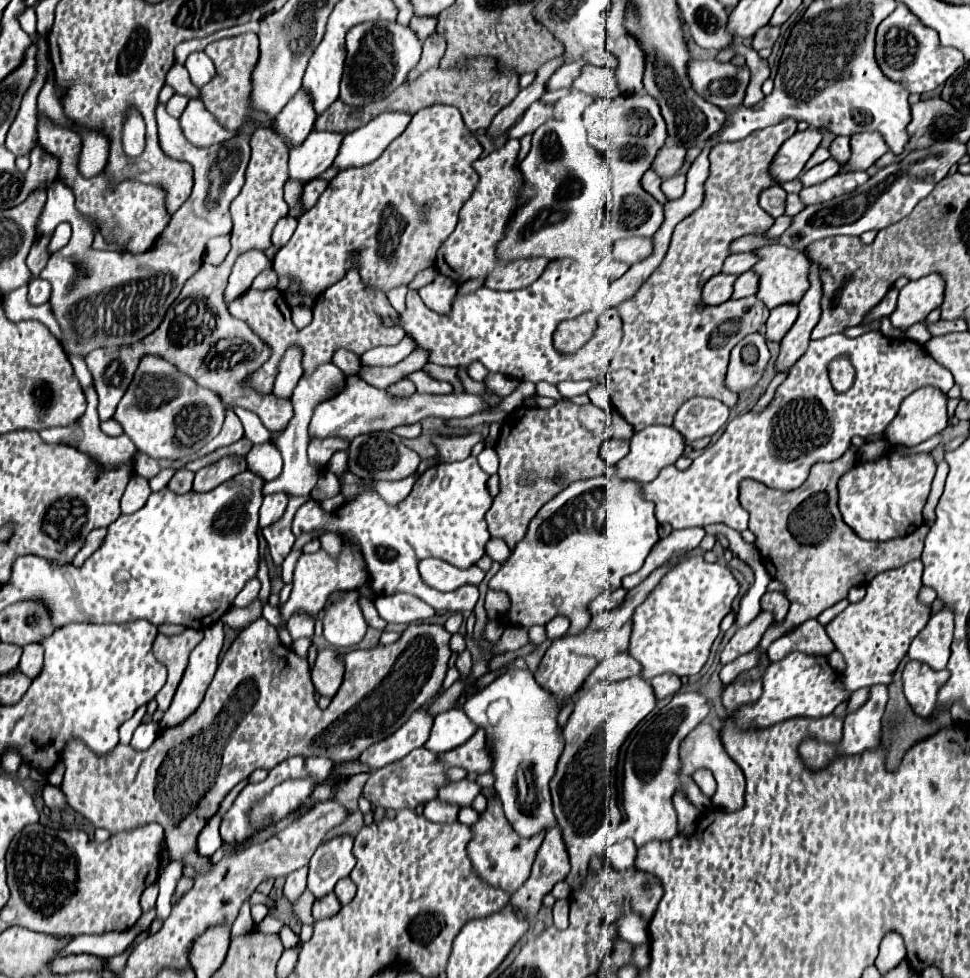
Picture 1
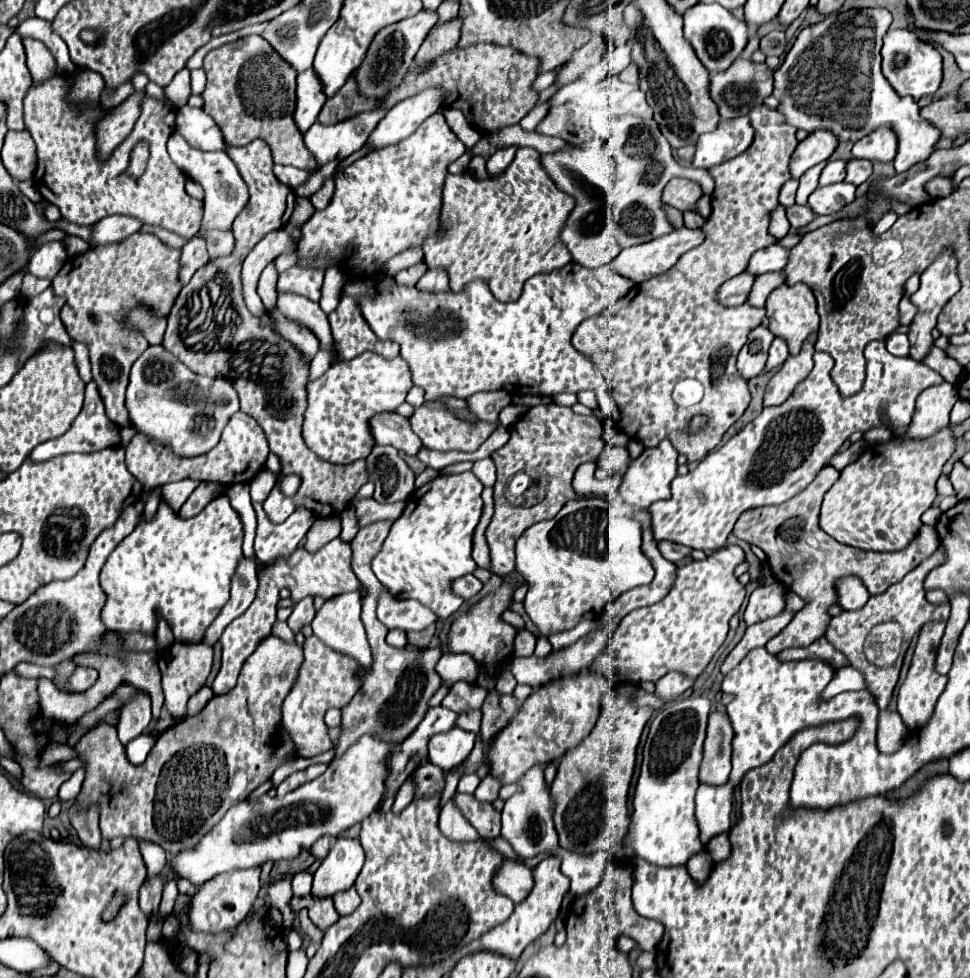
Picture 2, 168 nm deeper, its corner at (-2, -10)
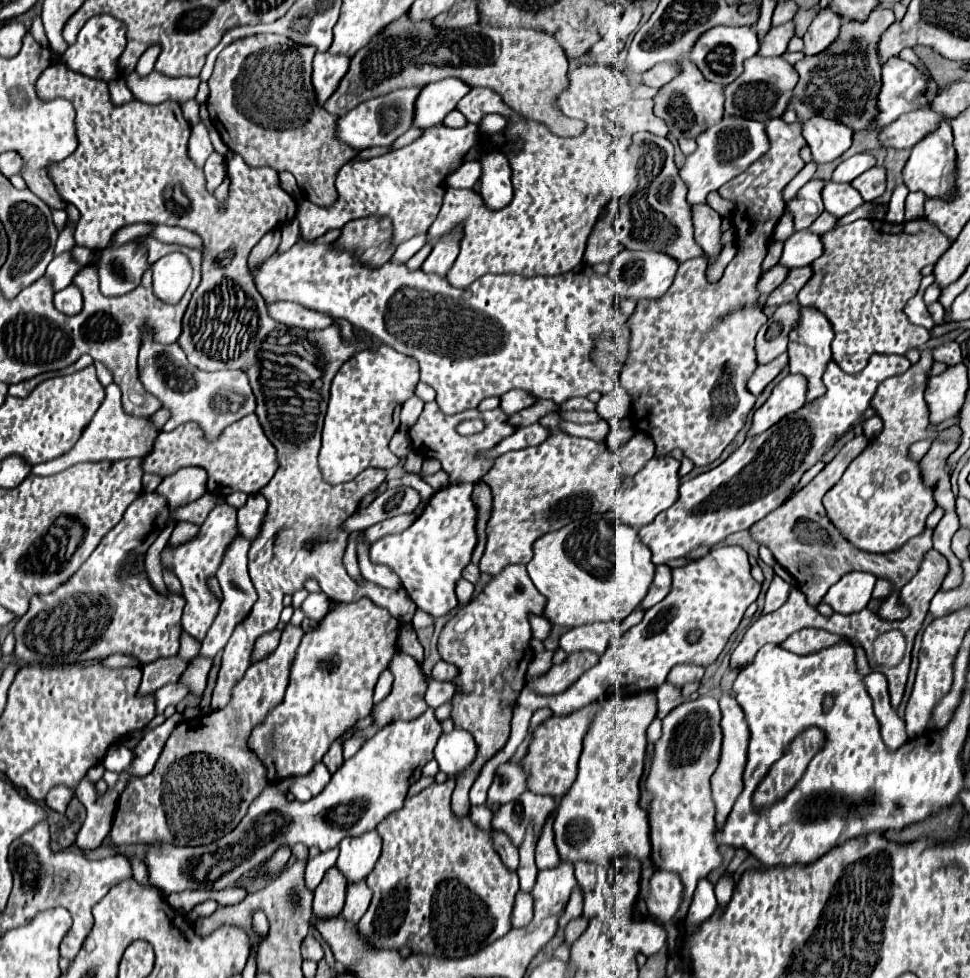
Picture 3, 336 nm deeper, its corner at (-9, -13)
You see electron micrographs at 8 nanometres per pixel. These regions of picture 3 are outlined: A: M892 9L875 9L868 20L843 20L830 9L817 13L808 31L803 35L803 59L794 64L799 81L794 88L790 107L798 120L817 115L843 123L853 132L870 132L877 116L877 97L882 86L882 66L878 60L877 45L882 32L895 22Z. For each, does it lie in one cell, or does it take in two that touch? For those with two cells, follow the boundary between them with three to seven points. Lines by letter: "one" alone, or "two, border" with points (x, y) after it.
A: two, border (843, 20), (837, 36), (822, 52), (804, 55)

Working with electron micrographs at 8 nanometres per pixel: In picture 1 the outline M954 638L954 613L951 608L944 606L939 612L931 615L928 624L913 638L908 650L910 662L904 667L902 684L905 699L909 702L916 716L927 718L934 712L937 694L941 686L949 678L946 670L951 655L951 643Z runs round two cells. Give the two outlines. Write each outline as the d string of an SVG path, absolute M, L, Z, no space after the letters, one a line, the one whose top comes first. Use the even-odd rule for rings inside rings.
M944 606L931 615L928 624L913 638L908 650L910 660L924 662L935 670L944 670L951 655L954 638L954 613Z
M910 660L904 668L902 684L905 699L916 716L927 718L934 712L938 691L949 678L949 671L935 670L918 660Z

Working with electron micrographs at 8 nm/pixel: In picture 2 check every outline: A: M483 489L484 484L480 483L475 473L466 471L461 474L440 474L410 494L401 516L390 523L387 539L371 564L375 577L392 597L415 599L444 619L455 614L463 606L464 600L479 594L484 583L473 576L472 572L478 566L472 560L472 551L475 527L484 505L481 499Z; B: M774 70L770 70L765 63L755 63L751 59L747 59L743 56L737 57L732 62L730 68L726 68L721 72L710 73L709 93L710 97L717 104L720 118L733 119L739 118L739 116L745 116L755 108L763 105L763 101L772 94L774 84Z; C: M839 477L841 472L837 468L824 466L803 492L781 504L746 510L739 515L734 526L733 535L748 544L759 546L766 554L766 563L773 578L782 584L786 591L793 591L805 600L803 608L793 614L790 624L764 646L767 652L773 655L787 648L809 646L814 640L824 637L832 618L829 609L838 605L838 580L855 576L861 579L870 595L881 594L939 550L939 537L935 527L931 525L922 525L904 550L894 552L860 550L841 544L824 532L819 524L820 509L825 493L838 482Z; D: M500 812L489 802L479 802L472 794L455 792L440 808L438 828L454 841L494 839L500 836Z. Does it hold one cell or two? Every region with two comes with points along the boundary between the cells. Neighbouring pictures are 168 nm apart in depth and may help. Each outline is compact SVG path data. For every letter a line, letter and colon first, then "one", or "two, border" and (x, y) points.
A: two, border (472, 573), (456, 577), (450, 583), (450, 590), (463, 600)
B: one
C: one
D: two, border (450, 800), (478, 833), (480, 838)

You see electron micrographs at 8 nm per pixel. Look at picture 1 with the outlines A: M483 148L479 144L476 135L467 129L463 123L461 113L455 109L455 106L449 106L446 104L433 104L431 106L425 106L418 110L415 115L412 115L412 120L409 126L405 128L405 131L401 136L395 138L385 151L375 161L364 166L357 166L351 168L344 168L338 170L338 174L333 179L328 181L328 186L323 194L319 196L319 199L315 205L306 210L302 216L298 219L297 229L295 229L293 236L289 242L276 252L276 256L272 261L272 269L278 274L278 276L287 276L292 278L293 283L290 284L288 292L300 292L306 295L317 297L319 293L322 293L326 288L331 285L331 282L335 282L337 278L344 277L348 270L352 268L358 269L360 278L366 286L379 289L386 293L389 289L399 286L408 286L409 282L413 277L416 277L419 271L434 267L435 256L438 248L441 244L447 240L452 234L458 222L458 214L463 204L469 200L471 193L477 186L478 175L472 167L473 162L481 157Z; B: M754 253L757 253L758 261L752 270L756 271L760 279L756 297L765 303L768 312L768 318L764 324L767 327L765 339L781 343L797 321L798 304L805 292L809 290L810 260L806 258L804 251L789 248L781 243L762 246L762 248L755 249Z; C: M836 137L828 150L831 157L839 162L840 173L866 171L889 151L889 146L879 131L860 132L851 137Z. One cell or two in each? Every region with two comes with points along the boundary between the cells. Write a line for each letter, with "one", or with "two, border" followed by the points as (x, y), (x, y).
A: one
B: two, border (797, 305), (778, 305), (768, 312)
C: two, border (850, 137), (850, 158), (841, 167)

